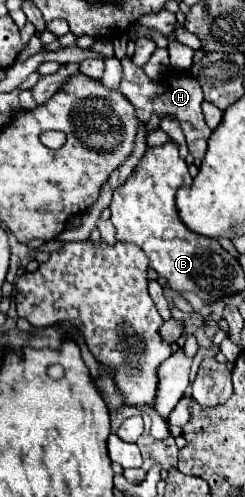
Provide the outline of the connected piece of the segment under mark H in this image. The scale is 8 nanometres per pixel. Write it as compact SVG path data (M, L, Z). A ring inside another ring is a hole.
M123 58L123 78L121 78L121 94L135 106L137 118L141 122L149 122L149 118L153 114L157 114L159 118L175 118L187 138L187 146L189 146L189 154L197 160L201 160L205 156L207 150L207 140L211 136L211 128L205 124L203 114L201 114L201 102L203 102L203 92L201 92L201 84L183 72L173 72L169 74L167 80L151 80L143 68L137 68L131 58Z

